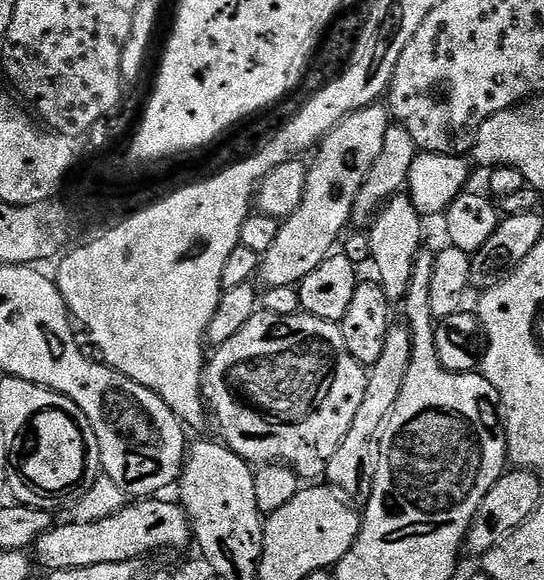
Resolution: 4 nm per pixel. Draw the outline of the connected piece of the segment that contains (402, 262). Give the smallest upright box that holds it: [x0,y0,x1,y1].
[367,193,424,300]

